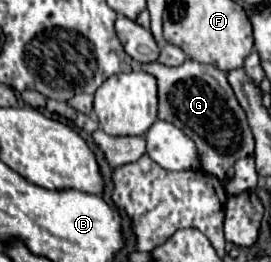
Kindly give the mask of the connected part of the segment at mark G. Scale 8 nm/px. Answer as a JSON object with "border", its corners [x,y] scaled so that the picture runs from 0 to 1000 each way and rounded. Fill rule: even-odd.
{"border":[[[720,229],[675,237],[675,252],[624,260],[587,237],[550,237],[542,252],[520,244],[535,275],[572,290],[579,305],[579,366],[587,366],[587,458],[631,466],[661,496],[683,504],[720,542],[727,588],[734,588],[734,634],[742,649],[801,672],[823,687],[845,656],[845,641],[897,603],[904,588],[926,588],[941,565],[941,534],[926,511],[926,489],[911,473],[904,427],[882,405],[830,275],[801,267],[771,244],[734,244]]]}

